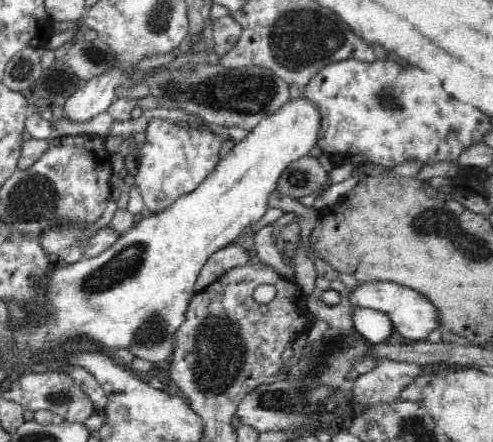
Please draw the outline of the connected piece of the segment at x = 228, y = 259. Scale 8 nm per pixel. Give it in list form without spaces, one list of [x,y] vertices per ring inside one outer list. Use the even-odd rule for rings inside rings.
[[[235,243],[228,244],[226,247],[223,247],[220,251],[217,251],[214,255],[210,256],[210,259],[206,262],[206,265],[200,272],[195,288],[197,291],[203,290],[214,280],[218,279],[225,271],[228,271],[233,267],[250,264],[270,266],[261,262],[256,252],[251,253],[248,249],[236,245]]]

